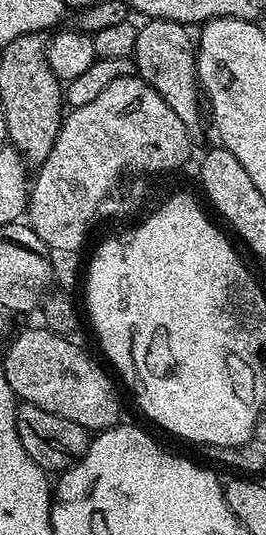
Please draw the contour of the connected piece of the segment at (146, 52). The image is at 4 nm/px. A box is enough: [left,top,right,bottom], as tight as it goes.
[134,20,205,130]

